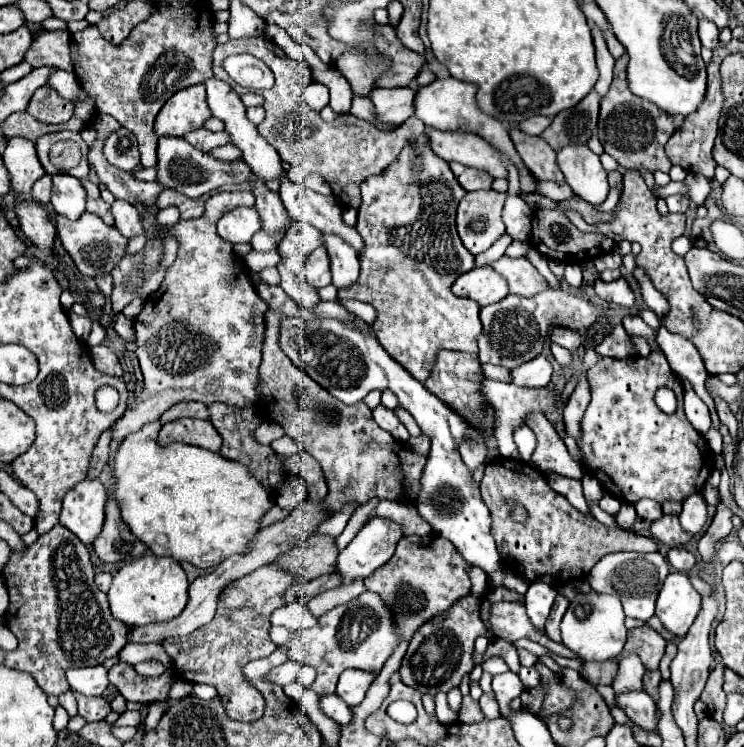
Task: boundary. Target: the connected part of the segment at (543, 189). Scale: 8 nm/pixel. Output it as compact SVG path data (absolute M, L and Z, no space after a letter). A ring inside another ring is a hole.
M538 182L536 192L542 196L548 196L552 200L566 200L566 198L574 196L570 186L564 182Z

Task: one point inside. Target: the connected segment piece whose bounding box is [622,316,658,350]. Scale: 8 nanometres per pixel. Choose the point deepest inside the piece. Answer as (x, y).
(633, 324)

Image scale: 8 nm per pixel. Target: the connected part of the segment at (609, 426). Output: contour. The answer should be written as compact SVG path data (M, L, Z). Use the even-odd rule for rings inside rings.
M650 352L646 360L622 358L622 360L598 360L588 370L588 382L592 390L592 402L588 404L580 420L578 448L582 452L582 468L598 478L602 488L622 502L636 504L642 498L652 498L656 502L664 500L684 500L686 496L700 492L710 476L708 456L710 448L704 436L690 424L684 414L680 378L670 370L666 356L662 352ZM668 386L678 398L678 410L674 414L664 414L654 404L654 390Z

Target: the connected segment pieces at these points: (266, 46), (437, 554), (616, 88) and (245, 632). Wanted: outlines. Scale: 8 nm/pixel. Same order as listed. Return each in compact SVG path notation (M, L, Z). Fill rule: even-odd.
M266 36L262 40L262 48L260 48L260 40L256 40L256 38L228 40L215 48L214 60L212 60L214 76L227 82L239 95L248 93L249 89L241 87L234 80L229 79L228 74L222 68L224 58L228 58L232 54L254 54L276 76L274 86L270 90L260 92L260 96L264 96L266 118L258 126L258 132L268 140L270 146L274 146L278 150L280 158L292 166L294 182L302 182L310 172L318 172L328 180L332 194L340 200L342 206L358 210L361 204L360 182L366 180L368 176L382 174L392 162L398 160L402 148L426 130L426 126L414 116L392 132L382 132L374 124L354 118L354 116L346 116L346 114L340 114L336 120L326 122L326 126L324 126L324 120L320 118L320 114L312 112L302 96L302 90L312 80L310 66L296 62L292 56L288 56L278 44L274 44ZM274 60L280 60L280 70L274 64Z
M432 534L404 536L398 542L398 548L396 548L396 554L392 556L392 560L386 562L382 568L378 568L378 572L374 572L374 576L370 580L364 580L366 590L376 592L376 594L380 594L382 600L386 600L384 604L394 614L394 624L396 624L400 642L394 648L394 652L390 654L390 658L386 660L378 678L368 688L364 702L358 708L352 708L354 714L372 714L374 710L380 708L382 700L390 692L390 676L400 670L402 658L406 654L406 648L408 648L414 632L426 620L440 616L454 602L458 602L460 598L470 594L470 586L472 586L470 574L468 574L470 568L472 568L472 564L468 564L462 558L462 554L456 552L456 548L450 544L450 540L446 540L442 536L432 536Z
M622 54L614 66L614 80L612 80L610 92L602 98L602 104L600 104L600 122L598 122L600 144L624 168L648 170L648 172L656 172L656 170L670 172L672 164L664 154L664 144L680 128L680 124L684 122L684 116L670 116L662 112L656 104L650 104L648 100L634 96L626 80L626 64L628 64L628 54Z
M266 564L224 588L216 616L210 624L194 630L188 636L168 638L166 642L162 642L166 654L174 662L176 674L192 684L200 682L214 686L226 704L226 712L230 718L250 722L260 718L264 712L264 696L242 674L242 668L250 660L266 658L270 656L270 652L274 652L276 644L268 636L268 618L276 608L284 606L282 594L292 584L296 584L292 576L288 576L274 564Z

